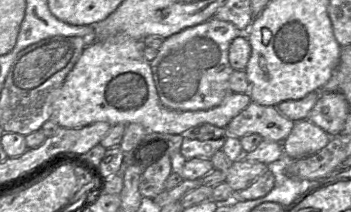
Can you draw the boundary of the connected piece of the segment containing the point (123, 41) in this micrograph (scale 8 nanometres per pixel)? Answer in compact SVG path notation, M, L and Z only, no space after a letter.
M125 34L90 41L69 72L52 103L51 119L62 128L83 128L95 122L111 125L139 123L148 133L184 135L202 124L226 128L251 102L248 93L230 93L220 105L208 110L180 111L162 105L150 62L140 50L139 41Z

